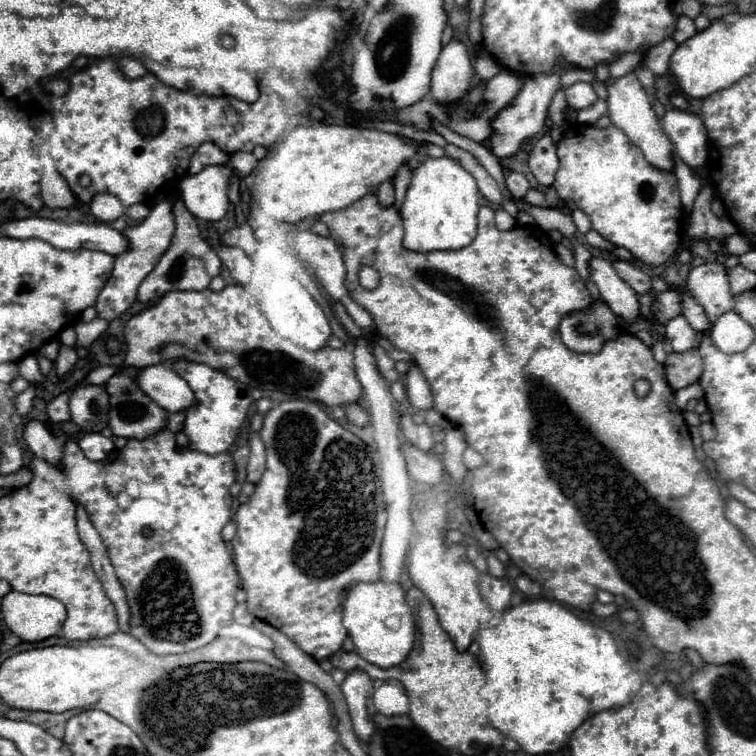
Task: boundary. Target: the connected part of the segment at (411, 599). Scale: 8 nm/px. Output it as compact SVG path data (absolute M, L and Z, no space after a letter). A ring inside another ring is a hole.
M411 587L405 599L413 607L419 637L413 651L401 665L391 669L379 669L361 659L357 653L347 653L343 649L331 657L331 663L347 673L359 667L367 671L371 679L389 677L401 681L409 695L409 717L413 719L413 723L417 723L417 727L421 727L435 743L443 745L445 749L455 749L459 753L471 755L473 749L479 747L499 747L505 737L495 727L479 723L479 717L487 717L487 703L479 697L479 689L485 683L485 673L477 657L473 657L469 651L459 653L455 649L451 637L439 625L435 609L419 589Z

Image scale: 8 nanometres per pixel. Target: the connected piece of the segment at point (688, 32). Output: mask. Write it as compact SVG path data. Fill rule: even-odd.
M681 15L681 17L677 19L677 27L675 27L673 39L675 39L677 43L683 43L683 41L687 41L689 37L693 37L695 33L697 33L697 29L695 29L695 23L693 23L693 19L691 19L691 17L685 17L685 15Z

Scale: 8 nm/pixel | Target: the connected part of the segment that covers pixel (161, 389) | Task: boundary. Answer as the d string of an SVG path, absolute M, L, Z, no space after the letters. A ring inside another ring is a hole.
M151 365L141 369L139 387L165 411L179 413L197 403L191 387L167 365Z

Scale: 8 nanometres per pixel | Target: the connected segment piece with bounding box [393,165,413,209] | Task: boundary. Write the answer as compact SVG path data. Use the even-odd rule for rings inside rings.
M401 165L399 171L397 171L397 175L395 175L395 179L393 179L393 181L395 181L395 207L397 207L397 209L399 209L401 203L403 203L403 197L405 197L405 191L407 191L407 185L409 185L411 175L413 175L411 167Z

